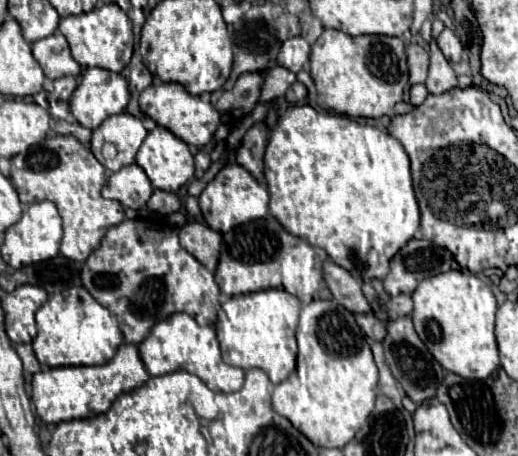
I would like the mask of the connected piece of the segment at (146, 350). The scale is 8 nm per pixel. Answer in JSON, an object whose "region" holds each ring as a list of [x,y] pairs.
{"region":[[[174,313],[168,319],[156,323],[150,335],[138,345],[138,349],[144,367],[148,369],[150,375],[164,375],[182,369],[198,375],[212,391],[224,391],[224,393],[232,393],[240,389],[244,383],[244,371],[238,367],[230,367],[222,361],[216,331],[212,327],[200,327],[186,313]]]}

